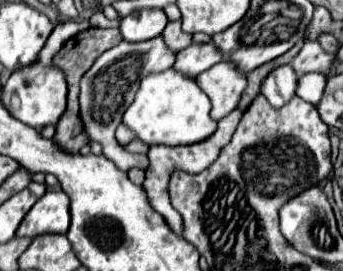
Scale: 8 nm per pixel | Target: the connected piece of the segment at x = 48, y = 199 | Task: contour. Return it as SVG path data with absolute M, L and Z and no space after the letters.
M46 191L28 211L16 235L34 239L46 233L66 233L70 227L68 205L70 199L64 191Z

